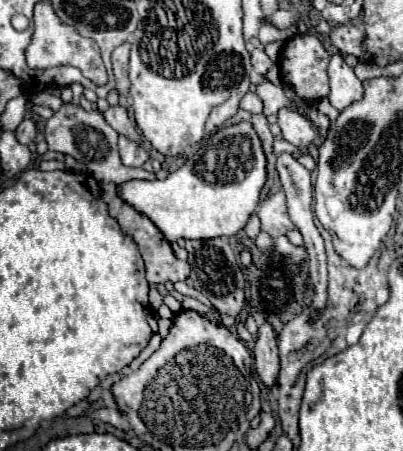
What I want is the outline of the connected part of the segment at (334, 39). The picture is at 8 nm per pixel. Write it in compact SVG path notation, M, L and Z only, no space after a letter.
M335 26L335 28L331 30L329 38L331 38L331 44L333 44L343 56L353 54L353 56L357 56L357 58L361 58L361 60L369 60L369 58L371 58L367 52L361 50L361 42L363 42L363 38L365 38L363 28L355 28L355 26Z

